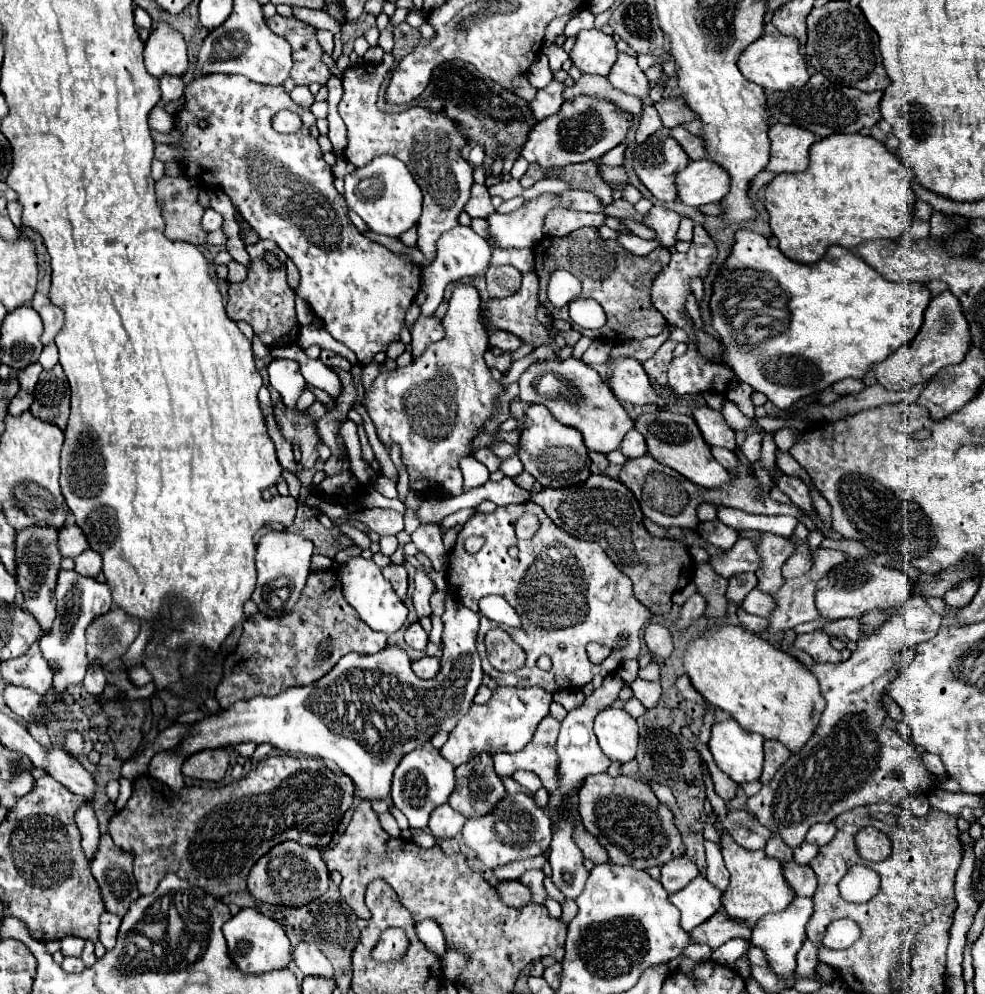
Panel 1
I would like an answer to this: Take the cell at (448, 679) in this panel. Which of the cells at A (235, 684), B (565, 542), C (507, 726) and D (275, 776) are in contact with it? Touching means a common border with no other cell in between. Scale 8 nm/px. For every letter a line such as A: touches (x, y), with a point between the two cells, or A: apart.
A: touches (307, 684)
B: touches (475, 645)
C: touches (462, 717)
D: touches (165, 784)

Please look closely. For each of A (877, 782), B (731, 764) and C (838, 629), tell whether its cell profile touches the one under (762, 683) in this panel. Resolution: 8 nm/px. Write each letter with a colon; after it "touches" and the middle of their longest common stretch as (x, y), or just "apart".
A: touches (819, 714)
B: touches (748, 730)
C: apart

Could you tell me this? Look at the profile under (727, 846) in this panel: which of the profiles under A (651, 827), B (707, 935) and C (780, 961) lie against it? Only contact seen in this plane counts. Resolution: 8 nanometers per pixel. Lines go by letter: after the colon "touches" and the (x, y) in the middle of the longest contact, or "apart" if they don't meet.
A: apart
B: touches (735, 919)
C: touches (773, 912)

